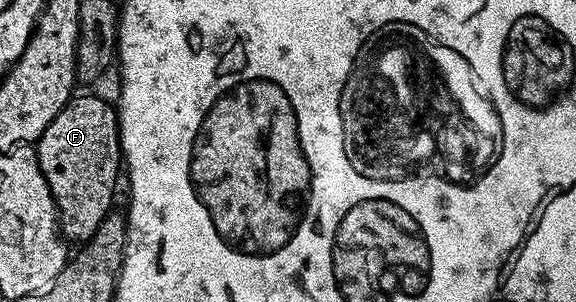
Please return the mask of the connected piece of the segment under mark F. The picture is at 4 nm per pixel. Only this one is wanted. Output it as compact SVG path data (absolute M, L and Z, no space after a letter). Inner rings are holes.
M73 96L68 105L54 115L50 127L42 131L34 148L42 175L46 175L46 183L54 195L61 234L69 242L89 241L98 231L102 219L113 212L116 180L122 177L117 110L113 106L111 109L100 97Z

